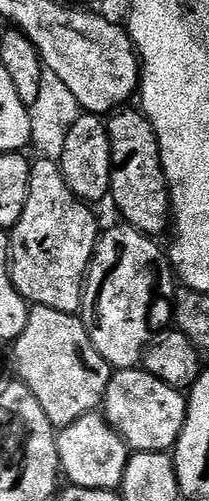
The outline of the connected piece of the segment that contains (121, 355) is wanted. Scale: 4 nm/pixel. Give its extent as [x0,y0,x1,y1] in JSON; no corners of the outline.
[80,223,164,370]

